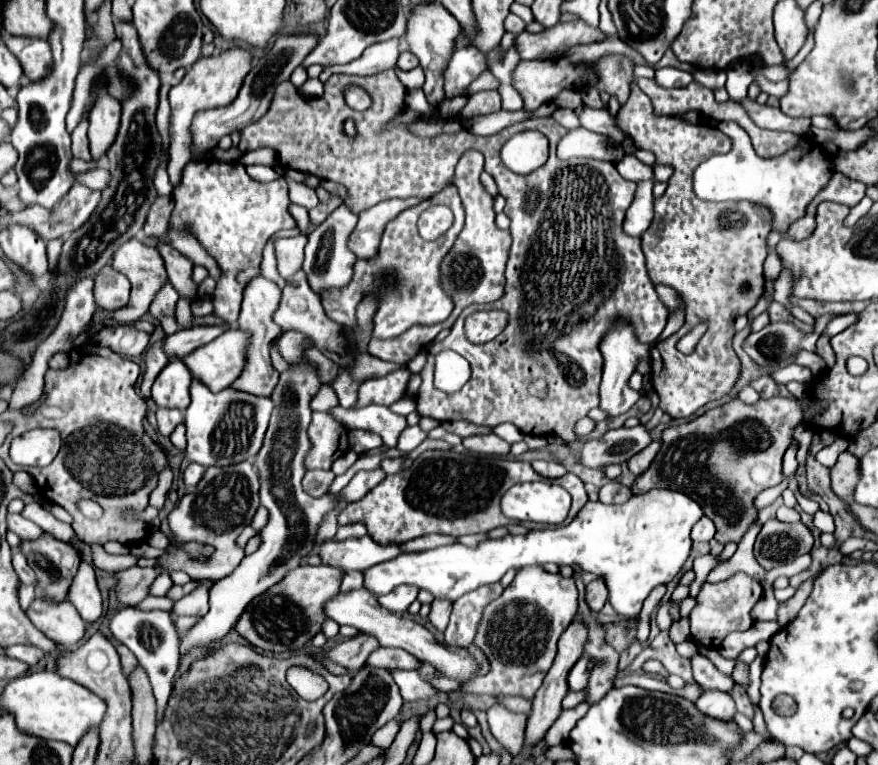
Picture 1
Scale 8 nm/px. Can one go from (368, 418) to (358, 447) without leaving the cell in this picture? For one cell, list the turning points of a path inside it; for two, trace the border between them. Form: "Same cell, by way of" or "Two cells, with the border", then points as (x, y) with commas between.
Two cells, with the border (348, 430), (362, 429), (372, 431), (373, 433), (376, 433), (378, 436), (382, 437), (384, 444)

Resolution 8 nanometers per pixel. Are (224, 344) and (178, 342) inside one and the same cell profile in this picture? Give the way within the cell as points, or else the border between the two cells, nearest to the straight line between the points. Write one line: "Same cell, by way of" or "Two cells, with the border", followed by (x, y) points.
Two cells, with the border (181, 358), (189, 355), (195, 349), (200, 349), (203, 345), (208, 345), (213, 339), (228, 331), (233, 325)

